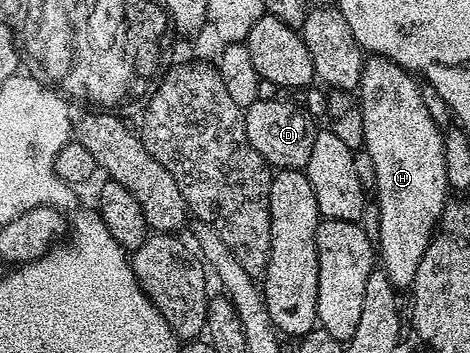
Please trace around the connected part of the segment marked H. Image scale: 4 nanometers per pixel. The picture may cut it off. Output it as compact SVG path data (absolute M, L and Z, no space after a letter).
M370 57L363 62L362 76L356 88L356 98L363 113L364 149L372 157L373 168L376 169L373 187L378 193L376 202L379 207L376 247L380 252L381 270L386 272L390 284L396 289L409 288L413 284L420 257L424 257L424 249L428 249L430 238L434 236L442 211L448 202L443 132L424 105L419 84L419 80L411 72L390 59Z

